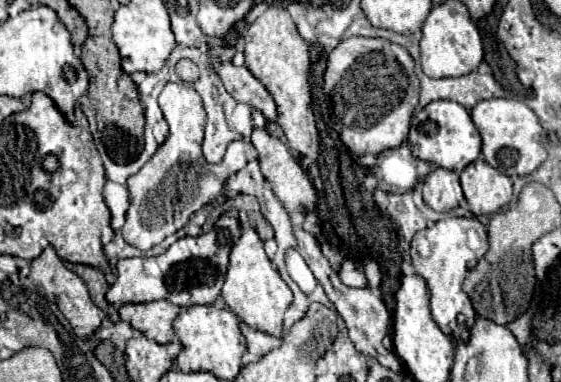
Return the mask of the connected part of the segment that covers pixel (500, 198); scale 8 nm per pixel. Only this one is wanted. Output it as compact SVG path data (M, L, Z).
M475 160L461 172L461 186L475 216L501 210L511 202L513 194L511 178L491 168L485 160Z

